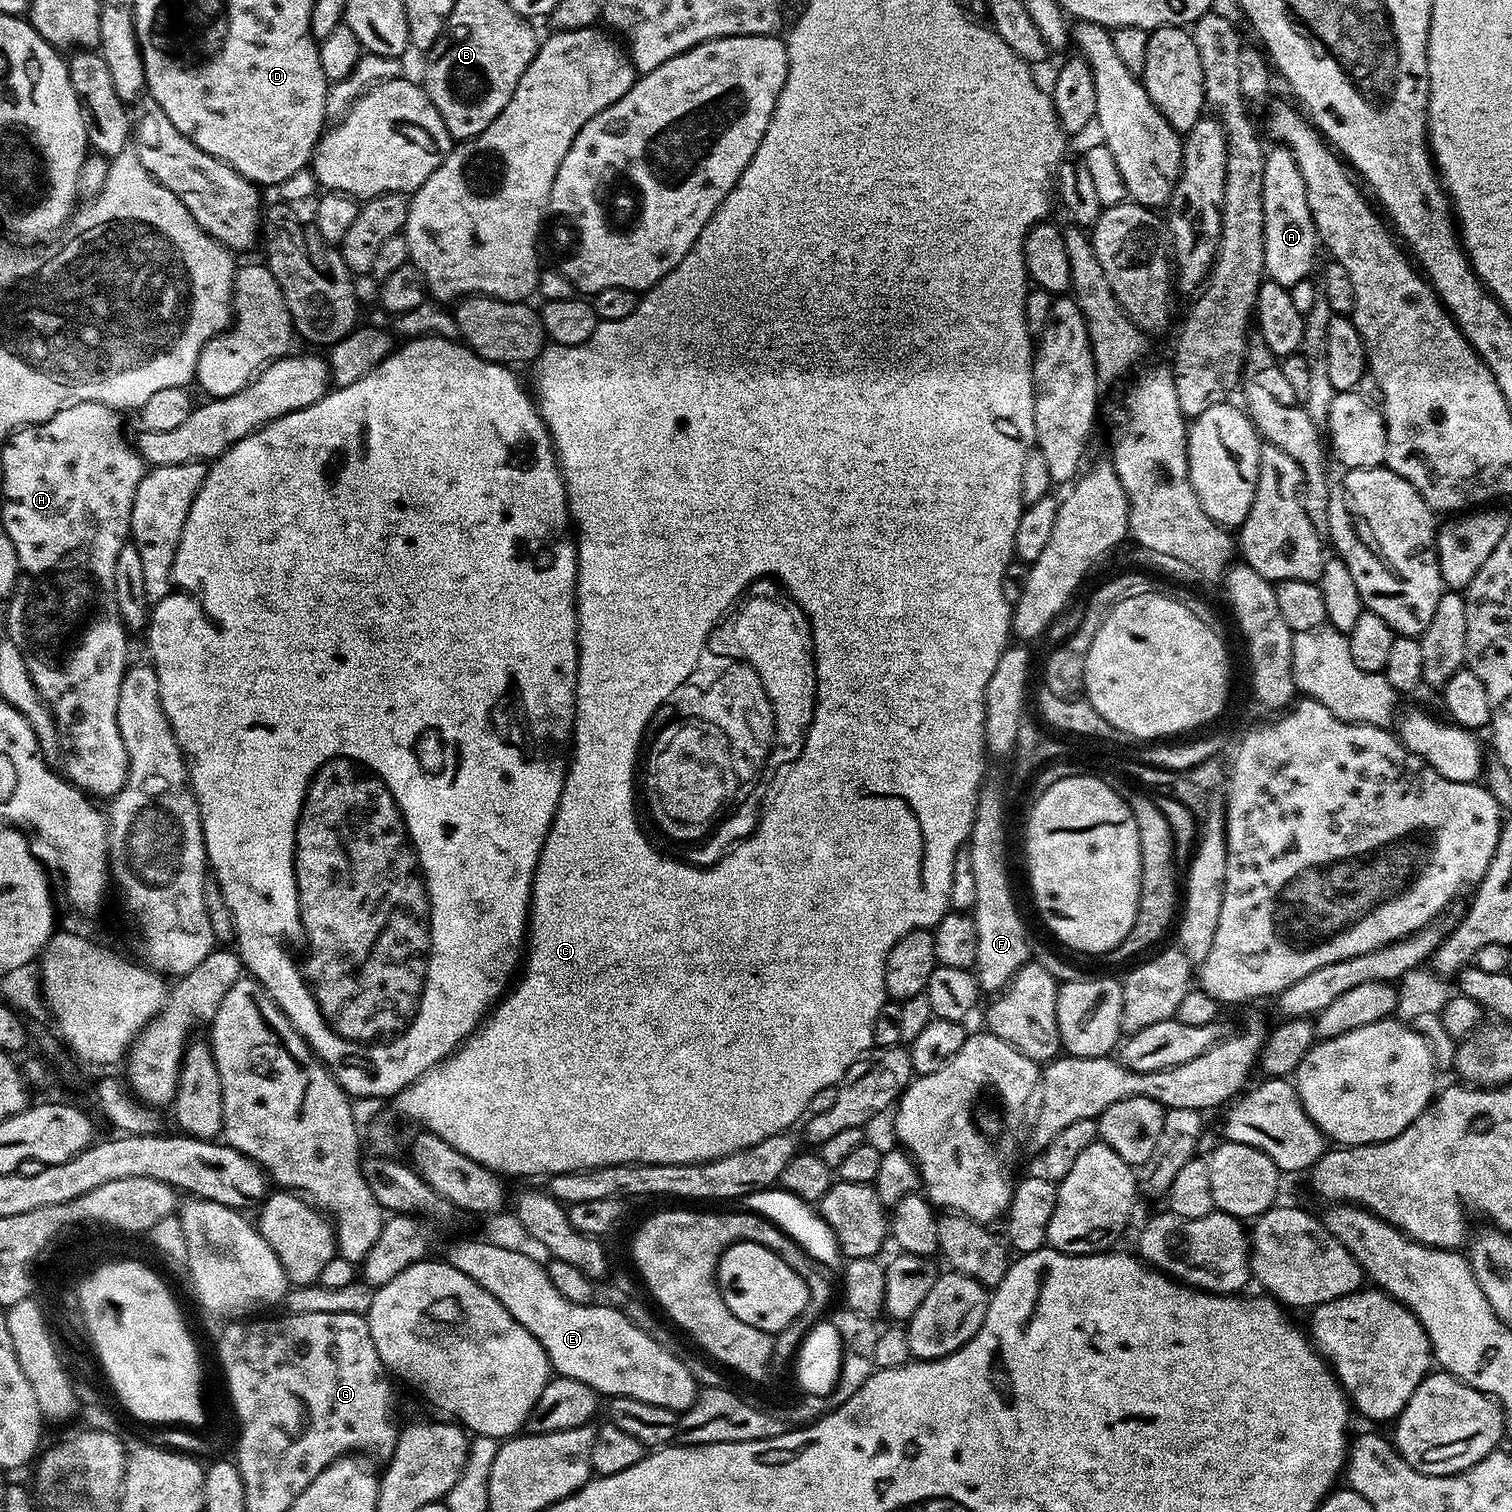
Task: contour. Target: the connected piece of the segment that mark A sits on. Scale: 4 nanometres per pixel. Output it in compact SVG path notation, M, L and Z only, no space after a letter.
M1283 146L1269 147L1264 153L1262 210L1264 211L1264 270L1267 279L1278 282L1290 290L1298 282L1309 279L1313 275L1312 267L1316 264L1318 237L1314 218L1310 214L1310 202L1306 202L1306 182L1302 182L1302 170L1298 170L1298 162L1292 151Z

